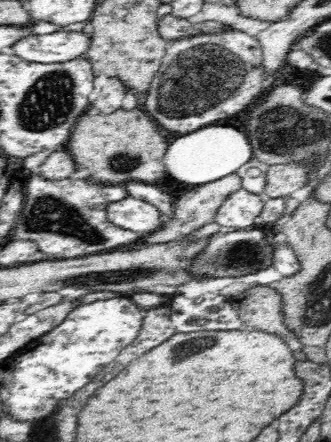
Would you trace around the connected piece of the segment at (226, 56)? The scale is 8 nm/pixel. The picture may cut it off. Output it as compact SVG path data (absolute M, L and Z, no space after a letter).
M226 28L219 32L199 33L172 40L144 97L142 108L160 127L168 131L168 136L172 138L216 124L220 119L228 119L234 115L243 117L247 108L262 95L262 91L270 87L272 75L265 74L261 61L259 41L246 30Z

